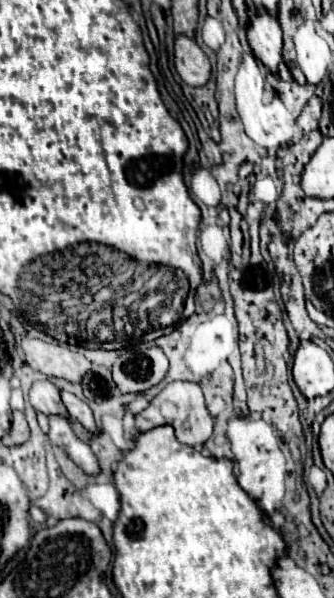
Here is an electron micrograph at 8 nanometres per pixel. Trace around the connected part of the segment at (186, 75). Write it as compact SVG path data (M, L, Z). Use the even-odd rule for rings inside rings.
M187 35L175 37L175 69L181 79L193 87L205 85L211 75L209 57L195 43L195 39Z

